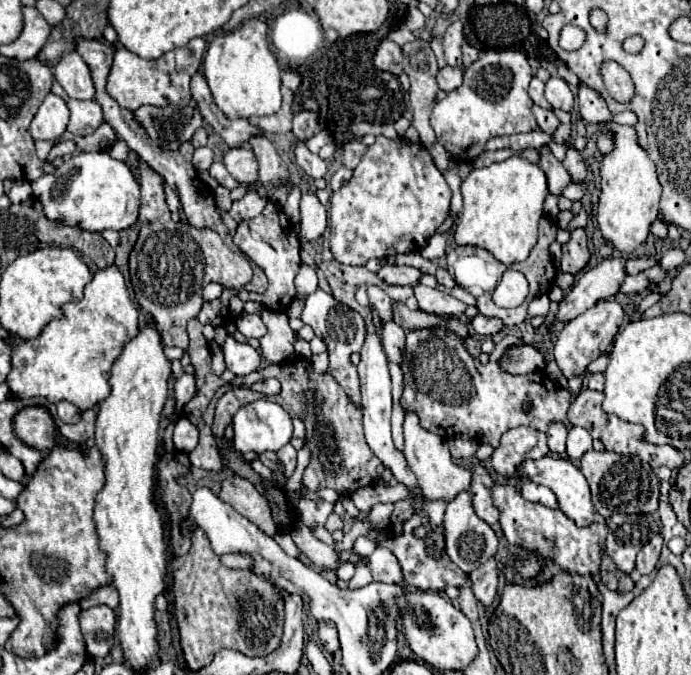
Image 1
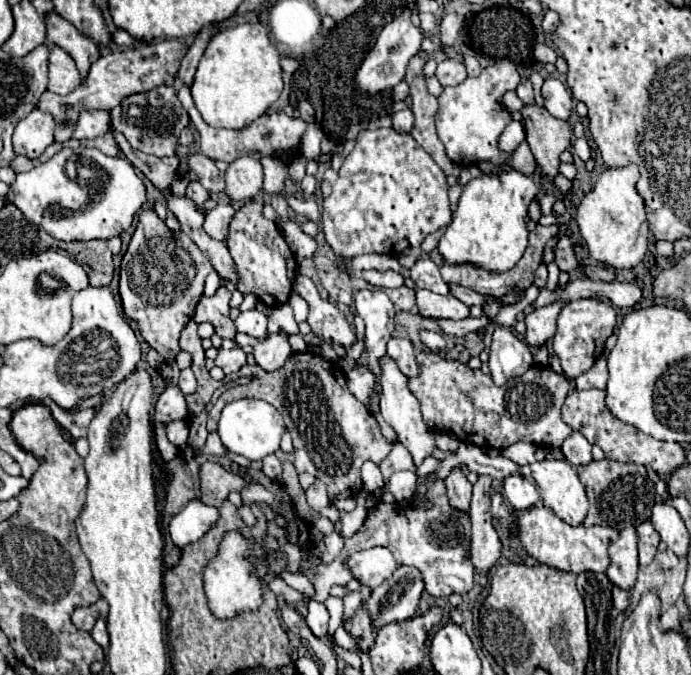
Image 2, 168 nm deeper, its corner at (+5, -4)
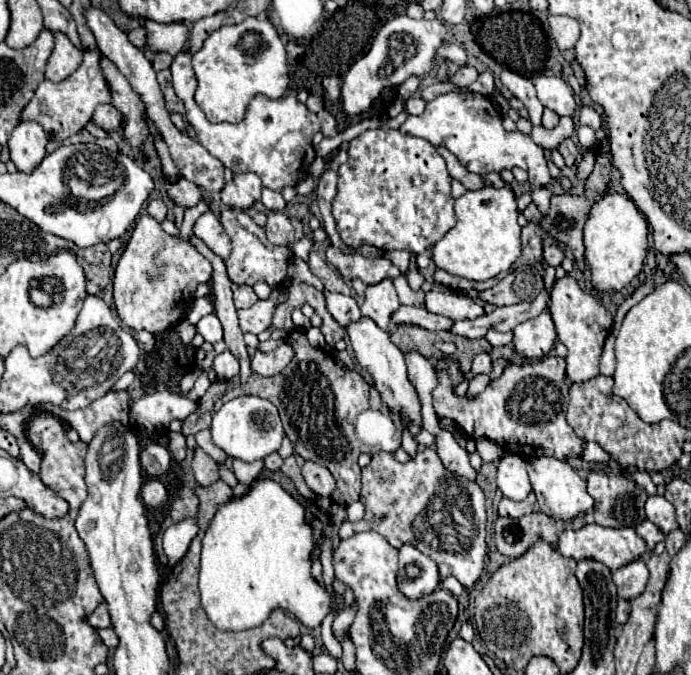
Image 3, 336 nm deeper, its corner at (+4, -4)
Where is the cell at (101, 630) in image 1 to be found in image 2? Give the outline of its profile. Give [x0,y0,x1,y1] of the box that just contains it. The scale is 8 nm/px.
[90,619,108,647]

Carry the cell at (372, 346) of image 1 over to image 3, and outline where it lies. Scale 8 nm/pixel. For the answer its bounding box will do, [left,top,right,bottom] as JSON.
[361,279,399,329]

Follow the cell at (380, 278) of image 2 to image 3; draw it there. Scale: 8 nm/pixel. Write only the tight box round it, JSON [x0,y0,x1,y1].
[325,245,401,285]

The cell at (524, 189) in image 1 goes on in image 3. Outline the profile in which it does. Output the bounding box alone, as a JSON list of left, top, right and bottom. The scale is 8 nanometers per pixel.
[433,187,521,281]

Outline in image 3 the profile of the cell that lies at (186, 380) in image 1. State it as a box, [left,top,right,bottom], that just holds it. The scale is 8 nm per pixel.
[129,391,197,433]

